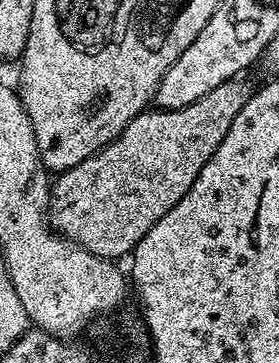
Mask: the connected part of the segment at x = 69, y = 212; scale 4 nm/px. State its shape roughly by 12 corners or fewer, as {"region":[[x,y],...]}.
{"region":[[246,78],[148,109],[51,183],[51,226],[130,256],[189,193]]}

